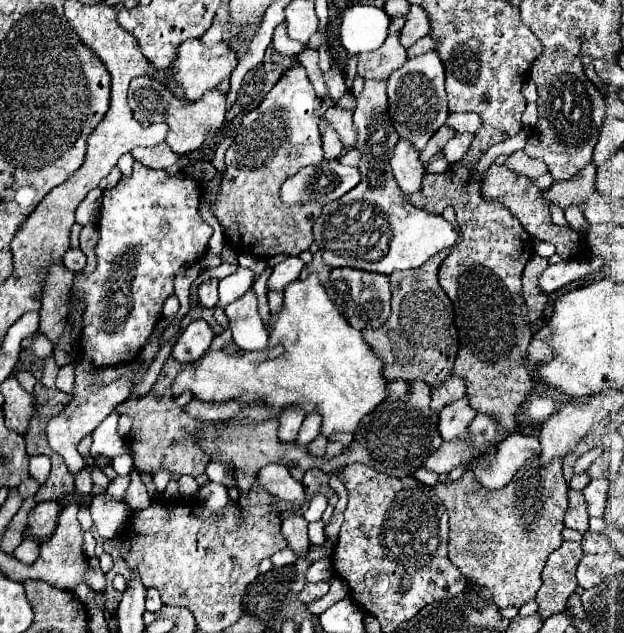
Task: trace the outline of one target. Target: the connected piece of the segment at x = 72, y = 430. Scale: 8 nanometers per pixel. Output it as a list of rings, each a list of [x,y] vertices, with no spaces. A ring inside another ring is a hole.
[[[79,355],[77,361],[75,361],[75,385],[73,385],[73,395],[71,395],[73,399],[69,401],[69,405],[57,417],[53,417],[47,423],[47,439],[49,439],[49,445],[53,447],[53,451],[57,451],[59,455],[63,455],[65,465],[69,467],[71,473],[79,473],[85,467],[85,459],[77,451],[79,441],[85,435],[93,433],[93,429],[115,409],[117,403],[121,403],[125,397],[129,397],[129,383],[135,377],[135,373],[127,373],[119,381],[99,387],[93,381],[93,371],[95,371],[93,363],[85,355]]]

